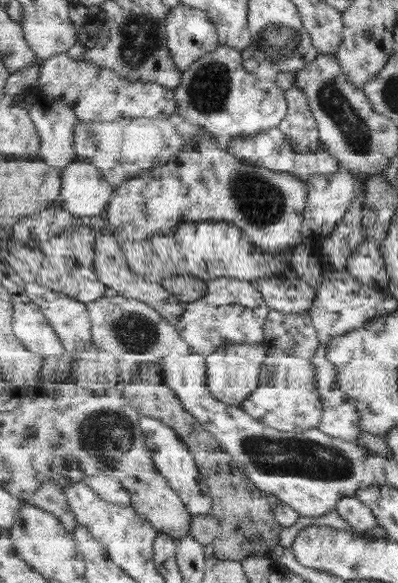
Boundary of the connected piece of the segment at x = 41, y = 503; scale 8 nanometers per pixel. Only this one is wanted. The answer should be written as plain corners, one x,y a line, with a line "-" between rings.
54,479
46,481
24,501
52,512
54,516
57,516
62,521
62,524
65,524
65,527
70,532
74,532
79,525
78,519
72,512
68,502
65,489

